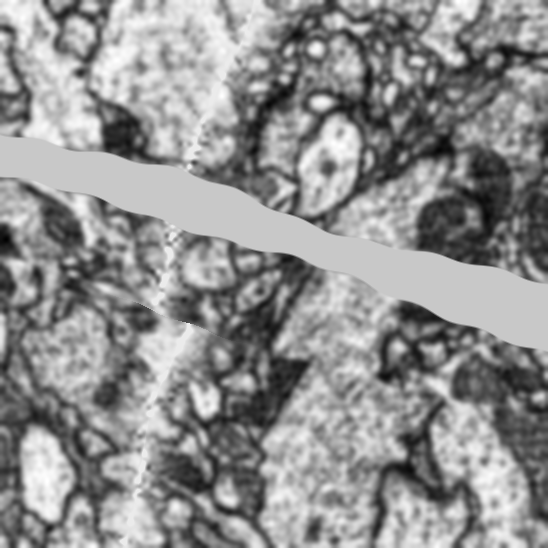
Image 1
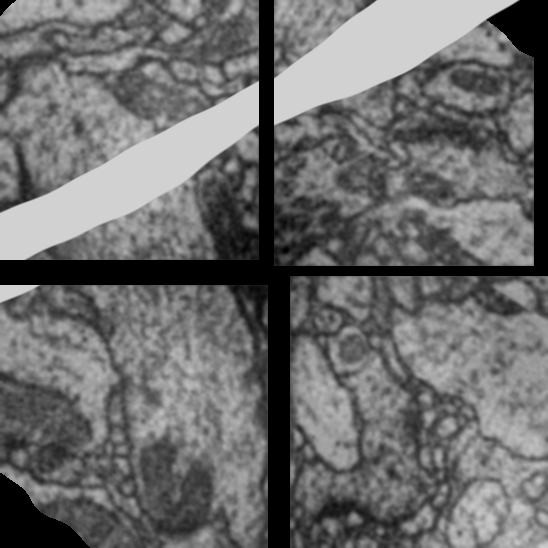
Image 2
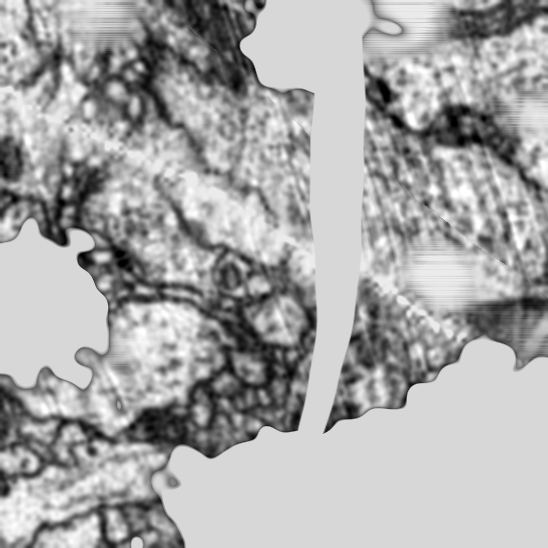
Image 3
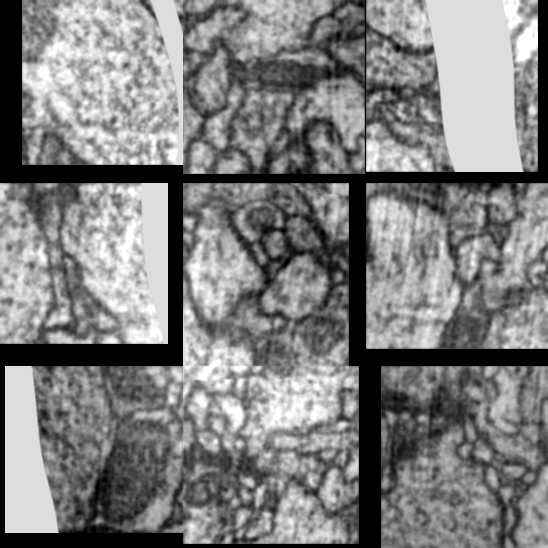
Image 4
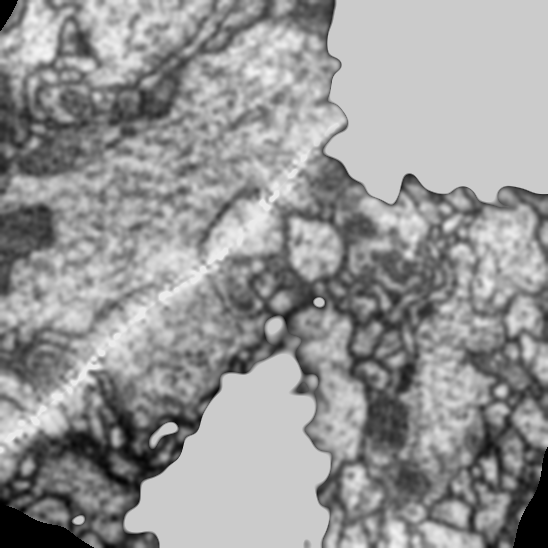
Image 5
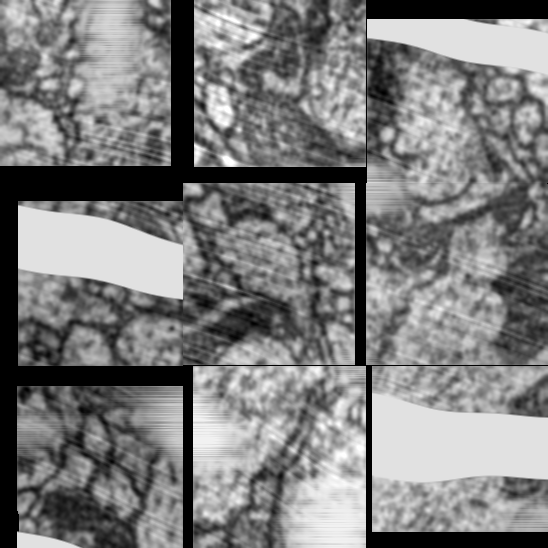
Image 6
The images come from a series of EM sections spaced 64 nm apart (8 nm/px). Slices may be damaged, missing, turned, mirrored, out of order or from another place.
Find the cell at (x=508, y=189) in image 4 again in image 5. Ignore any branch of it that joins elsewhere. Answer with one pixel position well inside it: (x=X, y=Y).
(x=353, y=545)

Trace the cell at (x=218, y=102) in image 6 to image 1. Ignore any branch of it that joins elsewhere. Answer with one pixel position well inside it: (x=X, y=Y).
(x=207, y=399)

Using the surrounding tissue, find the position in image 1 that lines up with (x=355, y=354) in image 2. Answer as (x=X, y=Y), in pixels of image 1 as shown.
(x=267, y=181)

